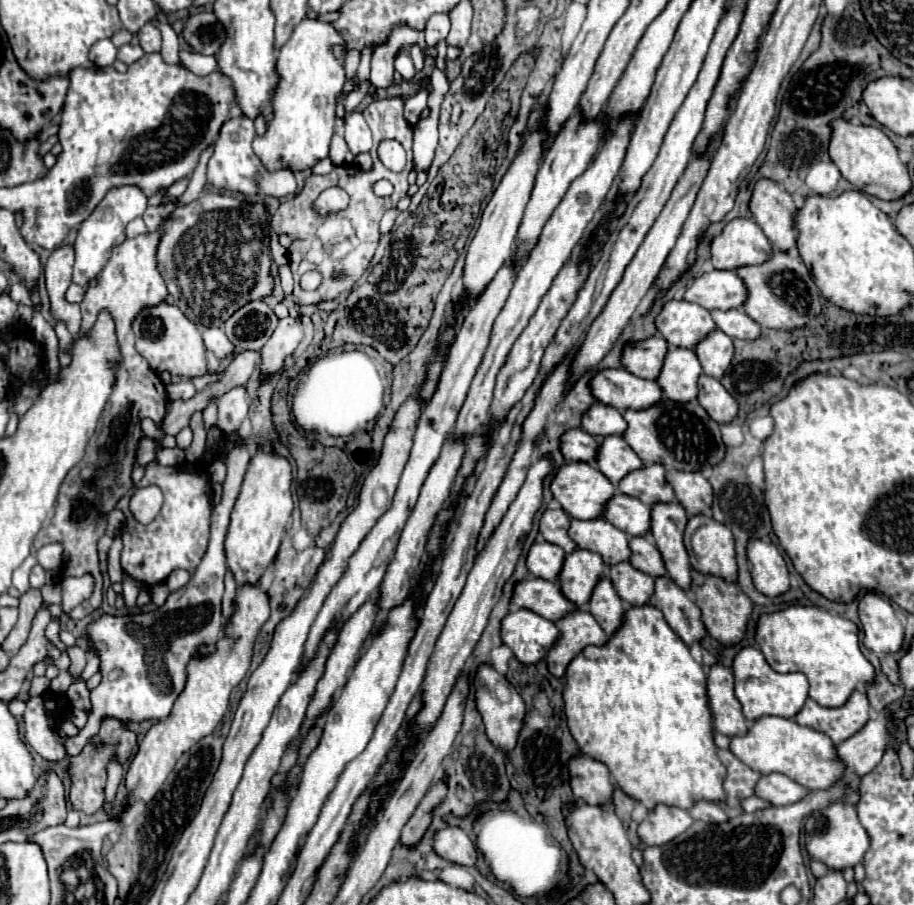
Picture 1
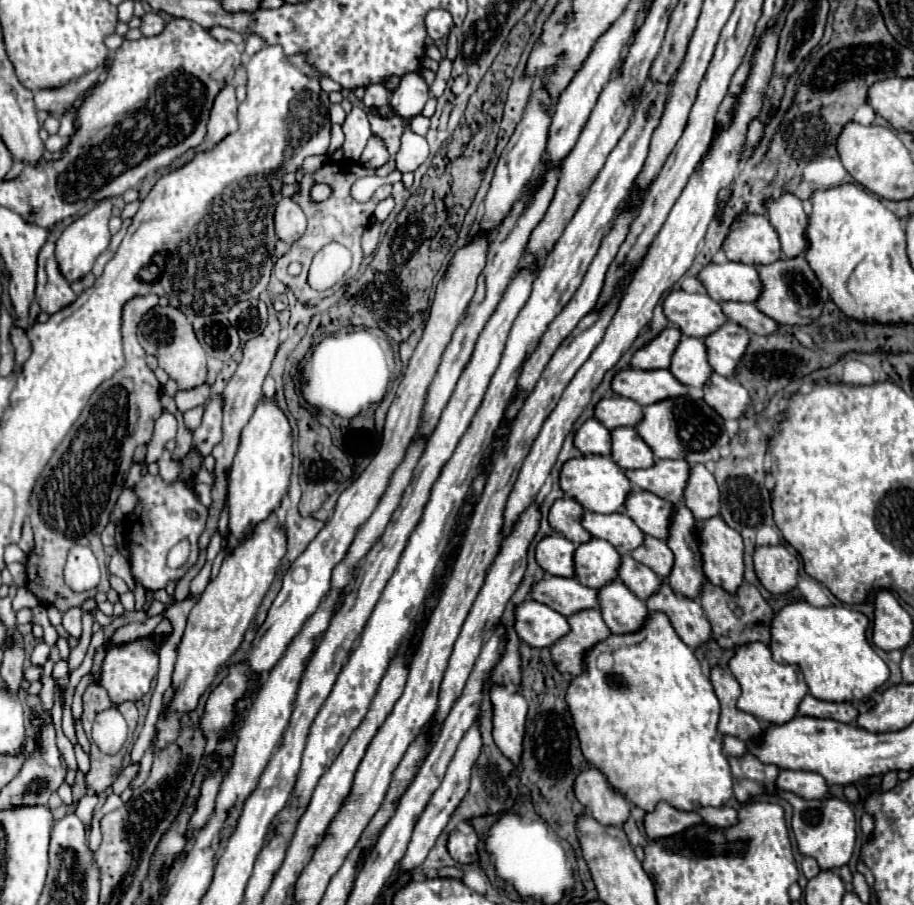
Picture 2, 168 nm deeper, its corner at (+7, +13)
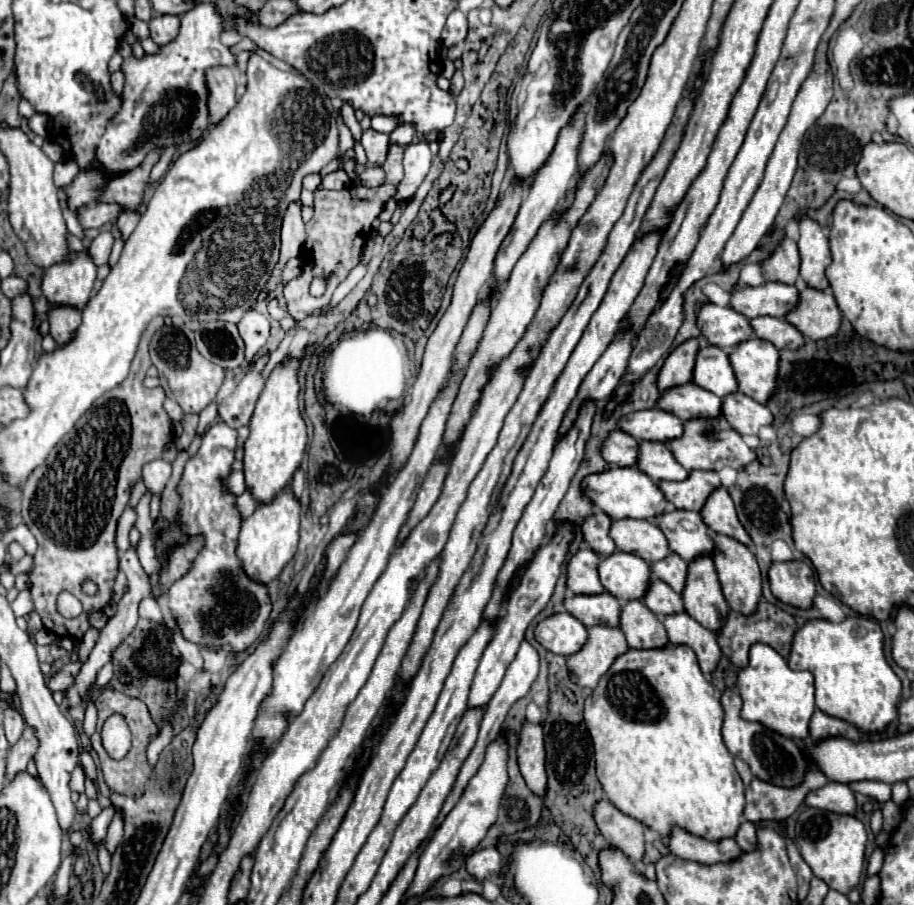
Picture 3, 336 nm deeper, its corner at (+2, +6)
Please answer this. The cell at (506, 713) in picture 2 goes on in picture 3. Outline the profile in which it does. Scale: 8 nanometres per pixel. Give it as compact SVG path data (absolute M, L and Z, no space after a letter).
M524 722L518 734L518 766L528 788L542 796L546 792L546 770L544 770L544 734L540 724Z

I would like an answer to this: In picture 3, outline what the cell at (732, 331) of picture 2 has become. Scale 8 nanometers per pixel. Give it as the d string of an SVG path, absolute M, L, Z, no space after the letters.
M752 336L748 342L734 346L728 358L736 370L740 392L760 404L766 404L766 400L776 392L778 350L770 342Z

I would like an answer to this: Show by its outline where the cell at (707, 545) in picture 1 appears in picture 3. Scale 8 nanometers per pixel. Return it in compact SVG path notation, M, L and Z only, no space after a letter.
M716 534L714 542L716 542L716 550L712 554L712 560L714 560L718 580L722 584L722 592L724 592L728 606L742 614L752 614L762 596L762 576L760 576L760 568L758 568L754 554L742 542L730 536L724 536L724 534Z

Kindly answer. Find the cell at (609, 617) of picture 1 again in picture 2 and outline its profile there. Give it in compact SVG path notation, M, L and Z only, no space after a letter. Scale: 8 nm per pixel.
M621 581L599 591L599 611L615 635L639 631L649 617L645 601L637 599Z

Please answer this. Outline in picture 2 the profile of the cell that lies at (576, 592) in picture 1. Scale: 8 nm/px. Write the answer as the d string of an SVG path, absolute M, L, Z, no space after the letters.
M591 539L575 551L575 573L577 579L593 589L601 589L613 583L619 575L621 555L605 539Z

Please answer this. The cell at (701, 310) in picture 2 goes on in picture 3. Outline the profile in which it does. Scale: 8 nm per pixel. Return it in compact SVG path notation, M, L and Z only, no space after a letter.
M702 304L696 316L700 334L720 348L732 348L752 336L750 322L734 312L732 308L722 308L716 304Z

